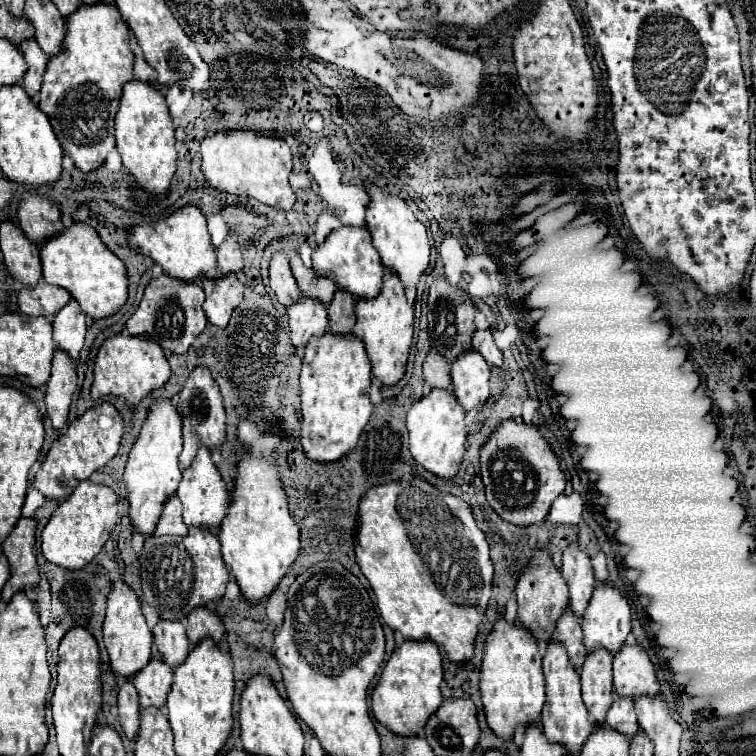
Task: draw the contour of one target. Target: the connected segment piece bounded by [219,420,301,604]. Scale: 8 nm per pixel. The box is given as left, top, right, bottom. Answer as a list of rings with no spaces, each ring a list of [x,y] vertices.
[[[251,420],[239,422],[239,440],[247,448],[235,478],[235,500],[231,510],[219,528],[219,542],[223,548],[223,560],[227,570],[235,576],[241,596],[249,604],[259,604],[269,598],[279,586],[289,566],[295,562],[301,550],[299,526],[287,510],[287,494],[279,484],[277,472],[273,470],[273,448],[281,444],[281,434],[275,428],[273,436],[259,432],[257,424]]]

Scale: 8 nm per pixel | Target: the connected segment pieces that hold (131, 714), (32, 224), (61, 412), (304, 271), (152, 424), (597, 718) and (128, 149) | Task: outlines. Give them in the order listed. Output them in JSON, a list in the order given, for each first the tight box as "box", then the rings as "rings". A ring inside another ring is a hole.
[{"box":[119,682,139,740],"rings":[[[123,682],[119,688],[119,722],[129,740],[139,732],[139,696],[133,682]]]},{"box":[19,194,63,244],"rings":[[[31,194],[21,202],[19,224],[25,236],[37,244],[43,244],[63,230],[61,212],[53,206],[51,200],[37,194]]]},{"box":[45,350,77,430],"rings":[[[57,350],[55,358],[53,358],[51,378],[49,378],[47,390],[45,390],[47,418],[51,420],[55,430],[61,430],[69,416],[69,406],[71,406],[75,388],[77,388],[75,366],[71,366],[71,362],[67,362],[67,354],[59,354],[59,350]]]},{"box":[291,254,335,306],"rings":[[[297,254],[291,256],[291,270],[293,270],[297,286],[301,290],[301,296],[313,298],[325,306],[331,304],[335,286],[331,286],[331,282],[327,282],[327,278],[319,278],[311,268],[305,268]]]},{"box":[123,400,183,538],"rings":[[[159,400],[151,406],[151,412],[141,428],[141,434],[129,452],[129,460],[123,474],[129,500],[131,526],[145,538],[153,536],[165,502],[177,492],[177,484],[181,480],[177,458],[181,450],[183,450],[183,440],[181,440],[179,412],[171,406],[169,400]]]},{"box":[581,650,613,724],"rings":[[[599,650],[599,654],[587,654],[581,674],[583,702],[591,714],[593,724],[603,724],[607,710],[613,704],[613,682],[611,682],[611,654]]]},{"box":[115,80,177,196],"rings":[[[131,80],[123,88],[123,98],[115,118],[115,138],[123,168],[135,178],[137,188],[151,196],[167,192],[177,170],[177,150],[175,126],[169,116],[163,94],[157,92],[151,84]]]}]

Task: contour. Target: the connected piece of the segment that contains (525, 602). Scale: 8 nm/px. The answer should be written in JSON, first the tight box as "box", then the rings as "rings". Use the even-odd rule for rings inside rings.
{"box":[515,548,569,642],"rings":[[[545,548],[535,550],[531,560],[531,570],[527,570],[527,574],[521,574],[515,594],[517,594],[517,606],[519,606],[517,622],[525,630],[529,630],[537,642],[549,642],[555,632],[557,620],[569,608],[569,590],[567,590],[567,584],[563,582],[561,572],[555,568]]]}

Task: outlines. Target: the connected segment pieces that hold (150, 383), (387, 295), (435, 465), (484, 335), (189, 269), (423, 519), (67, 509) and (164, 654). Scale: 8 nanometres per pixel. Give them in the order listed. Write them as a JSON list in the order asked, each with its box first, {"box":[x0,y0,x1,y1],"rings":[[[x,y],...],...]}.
[{"box":[91,334,171,406],"rings":[[[119,334],[111,340],[105,340],[99,348],[95,360],[95,380],[91,386],[91,398],[99,400],[103,396],[121,396],[129,406],[135,406],[153,390],[163,388],[169,376],[171,370],[167,358],[157,342],[151,342],[151,338],[125,338]]]},{"box":[353,274,413,386],"rings":[[[387,274],[383,282],[383,294],[379,294],[379,298],[371,298],[371,302],[357,302],[355,312],[357,324],[353,334],[365,344],[371,360],[371,374],[381,380],[383,386],[397,384],[405,376],[405,364],[413,338],[413,310],[407,306],[405,290],[399,286],[399,278],[395,278],[395,274]]]},{"box":[407,390,467,480],"rings":[[[431,390],[423,400],[415,402],[407,414],[407,430],[409,430],[409,452],[417,464],[421,464],[427,472],[435,474],[443,480],[453,480],[459,472],[465,444],[467,444],[467,426],[465,412],[451,390]]]},{"box":[473,330,503,368],"rings":[[[477,330],[473,334],[473,350],[479,352],[491,368],[501,368],[503,354],[495,346],[495,338],[491,330]]]},{"box":[131,206,219,282],"rings":[[[183,206],[167,218],[135,226],[131,232],[131,246],[143,256],[149,256],[153,262],[157,262],[165,274],[181,282],[195,282],[199,278],[219,276],[215,248],[211,246],[207,222],[197,206]]]},{"box":[357,478,493,664],"rings":[[[415,478],[413,482],[407,482],[407,480],[399,480],[399,482],[393,482],[393,484],[387,484],[387,486],[373,486],[365,496],[363,496],[363,502],[359,504],[359,530],[357,530],[357,564],[363,572],[363,576],[369,580],[375,596],[377,596],[377,606],[379,606],[379,612],[381,612],[381,618],[385,620],[385,624],[399,632],[405,640],[431,640],[435,642],[439,648],[443,648],[443,652],[447,654],[447,658],[455,664],[461,664],[461,662],[467,662],[473,658],[473,652],[475,652],[475,638],[477,638],[477,632],[479,632],[479,624],[483,620],[483,614],[487,610],[487,604],[489,604],[489,598],[491,598],[491,580],[493,580],[493,562],[489,558],[489,544],[483,536],[483,532],[477,528],[475,524],[475,516],[471,514],[471,508],[457,496],[449,496],[449,494],[443,494],[439,492],[435,486],[431,486],[429,482],[425,480],[419,480]]]},{"box":[41,480,117,570],"rings":[[[91,480],[79,482],[75,492],[57,506],[41,532],[41,552],[45,560],[65,570],[81,570],[105,546],[117,518],[117,496],[109,486],[97,486]]]},{"box":[153,620,191,668],"rings":[[[159,620],[153,628],[153,646],[155,646],[155,652],[169,668],[179,666],[191,652],[191,644],[187,640],[185,626],[181,622]]]}]

